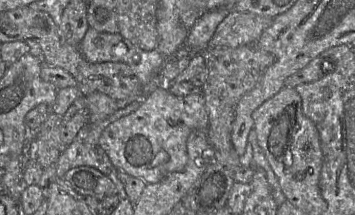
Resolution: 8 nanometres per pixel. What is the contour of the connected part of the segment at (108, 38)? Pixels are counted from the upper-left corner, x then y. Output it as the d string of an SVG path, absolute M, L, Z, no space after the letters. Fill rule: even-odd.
M89 27L79 48L88 62L122 62L130 66L135 64L132 60L135 54L125 50L131 45L135 46L120 34L98 32Z

